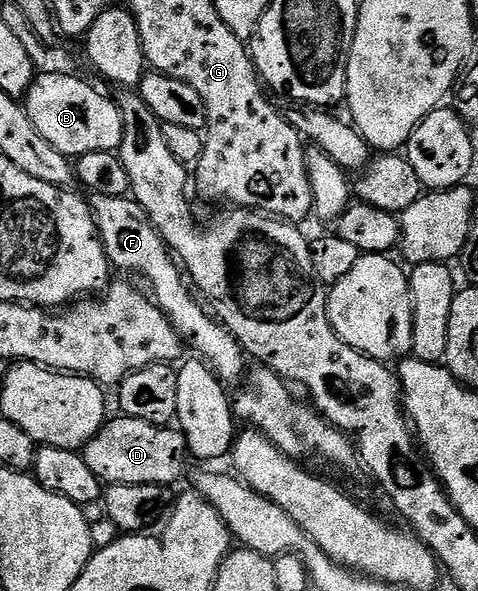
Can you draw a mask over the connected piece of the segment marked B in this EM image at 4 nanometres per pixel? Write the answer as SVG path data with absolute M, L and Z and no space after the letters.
M41 74L34 77L29 85L28 94L24 95L25 111L31 116L31 124L39 128L39 136L47 140L59 152L71 160L82 158L87 152L120 151L125 121L121 107L105 94L100 94L95 87L83 79L71 74Z

